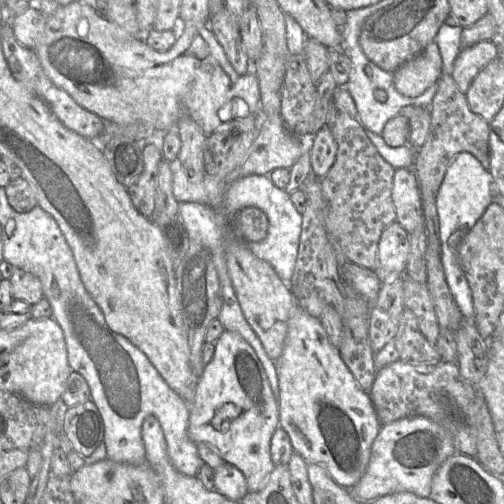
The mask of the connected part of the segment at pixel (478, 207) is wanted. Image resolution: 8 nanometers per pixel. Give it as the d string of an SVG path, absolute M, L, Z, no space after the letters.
M460 152L449 164L436 195L439 216L441 259L447 284L464 318L473 319L472 292L465 273L460 266L458 246L469 230L473 228L487 207L494 202L491 185L492 175L481 162L469 152Z

